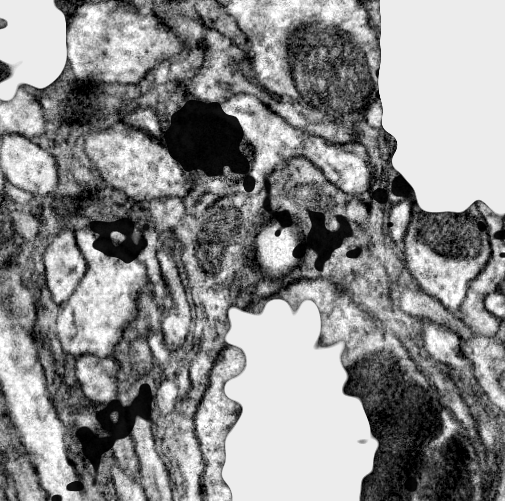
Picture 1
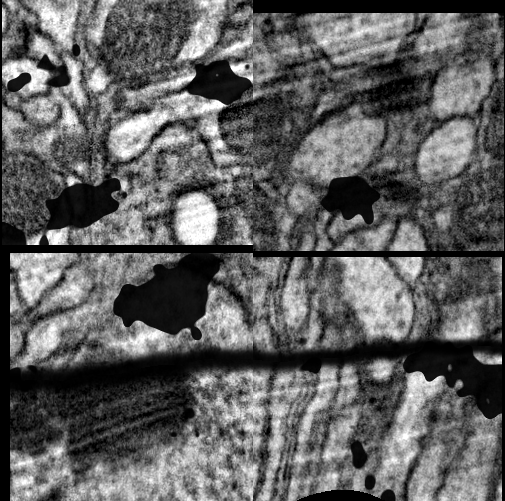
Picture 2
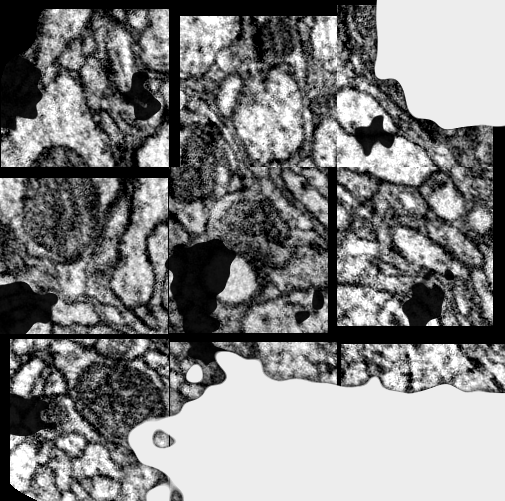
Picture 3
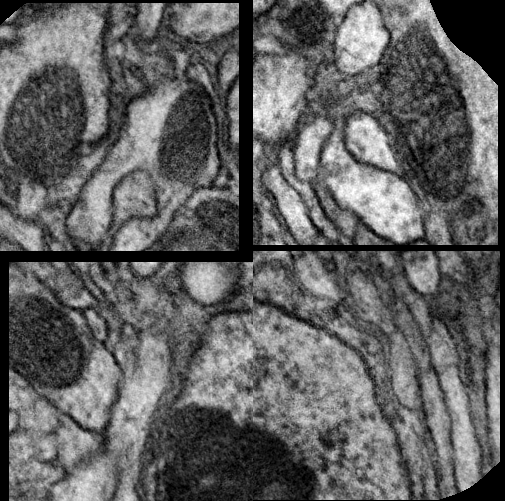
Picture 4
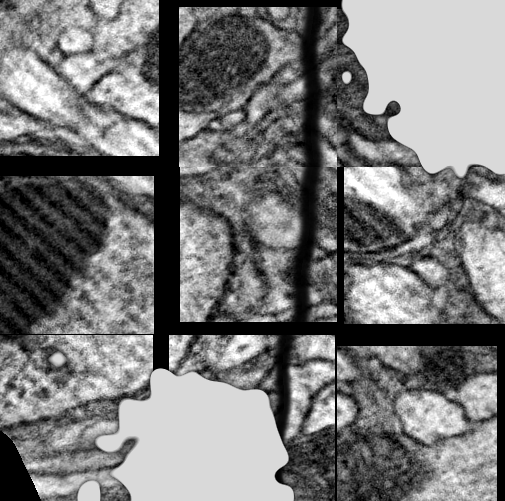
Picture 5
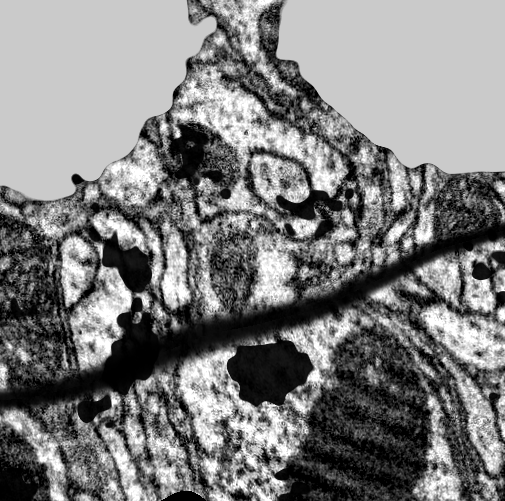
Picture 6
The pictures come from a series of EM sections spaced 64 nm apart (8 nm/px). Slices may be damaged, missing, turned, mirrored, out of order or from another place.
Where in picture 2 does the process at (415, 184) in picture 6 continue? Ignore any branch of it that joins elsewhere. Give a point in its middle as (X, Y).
(39, 110)

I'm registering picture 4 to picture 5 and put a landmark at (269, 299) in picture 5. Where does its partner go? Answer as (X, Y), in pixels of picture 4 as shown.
(277, 262)

